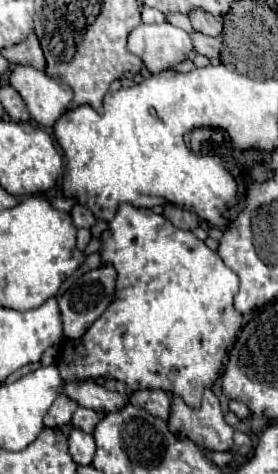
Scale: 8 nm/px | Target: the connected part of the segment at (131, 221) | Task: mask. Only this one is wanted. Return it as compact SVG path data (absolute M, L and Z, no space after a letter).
M132 204L118 206L114 220L108 222L108 228L100 236L98 254L102 264L116 268L116 294L82 338L64 342L56 358L62 380L84 382L100 376L114 378L124 382L130 392L160 388L180 396L190 408L198 408L202 392L212 388L220 378L228 350L244 322L242 314L232 306L234 294L238 292L238 276L222 262L218 252L210 250L190 230L180 230L162 214Z

